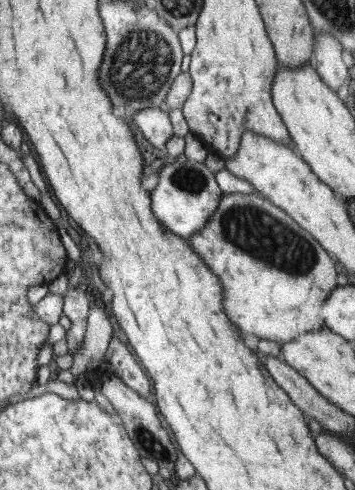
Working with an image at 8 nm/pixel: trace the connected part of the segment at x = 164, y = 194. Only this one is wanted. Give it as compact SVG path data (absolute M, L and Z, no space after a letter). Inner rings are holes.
M174 162L163 166L158 185L151 191L152 207L158 222L178 237L187 239L206 229L210 217L220 208L224 191L217 184L216 174L204 162Z

